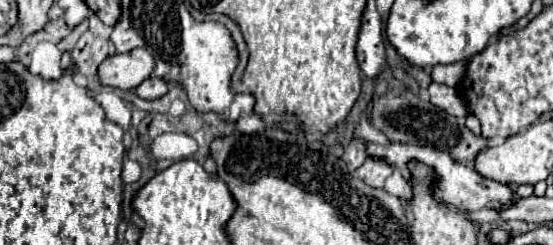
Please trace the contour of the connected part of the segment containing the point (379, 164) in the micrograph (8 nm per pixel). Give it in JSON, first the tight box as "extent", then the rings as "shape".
{"extent":[356,157,394,187],"shape":[[[366,157],[366,161],[356,169],[356,175],[370,187],[384,187],[384,179],[392,173],[394,169],[390,169],[390,165],[386,165],[386,161],[370,161],[370,157]]]}

